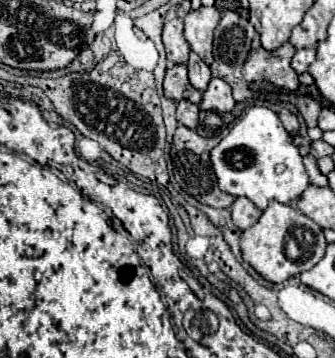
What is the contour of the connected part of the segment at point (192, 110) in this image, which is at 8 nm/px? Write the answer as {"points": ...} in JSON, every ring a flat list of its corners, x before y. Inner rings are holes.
{"points":[[180,100,178,108,176,108,176,118,180,124,188,126,188,128,196,128,198,126,198,114,200,108,188,100]]}

